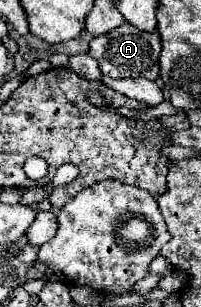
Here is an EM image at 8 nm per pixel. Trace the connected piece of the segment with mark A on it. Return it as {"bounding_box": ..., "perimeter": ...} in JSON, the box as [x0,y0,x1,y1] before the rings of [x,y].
{"bounding_box":[90,23,160,79],"perimeter":[[[124,23],[118,29],[98,35],[90,41],[90,55],[100,63],[100,71],[112,79],[126,79],[126,77],[146,77],[146,79],[158,79],[158,57],[160,57],[160,35],[158,33],[146,33],[138,27]]]}

